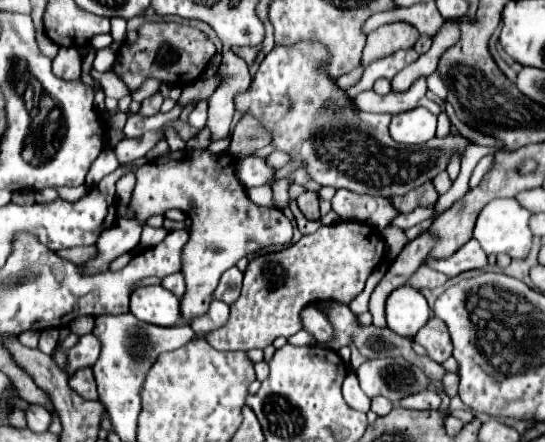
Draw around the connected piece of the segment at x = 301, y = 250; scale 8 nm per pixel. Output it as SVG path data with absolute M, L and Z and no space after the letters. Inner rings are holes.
M337 222L333 226L321 226L315 234L305 234L285 250L255 256L245 270L241 296L231 304L227 324L203 338L217 350L251 350L273 344L277 336L293 336L303 328L299 312L309 302L339 300L349 304L365 288L367 276L385 254L383 242L379 252L379 240L381 236L373 226Z

